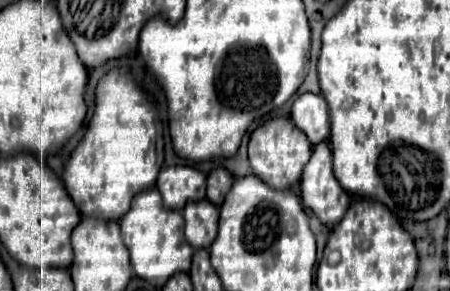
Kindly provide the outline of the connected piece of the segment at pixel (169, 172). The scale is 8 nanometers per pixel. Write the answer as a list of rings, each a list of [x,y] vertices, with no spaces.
[[[164,166],[156,188],[162,192],[166,208],[182,210],[188,200],[206,198],[206,176],[192,166]]]

